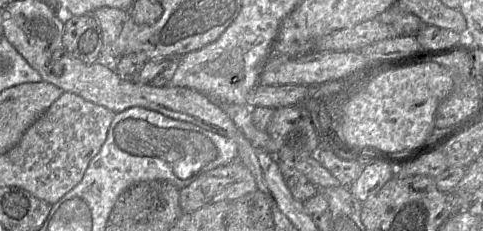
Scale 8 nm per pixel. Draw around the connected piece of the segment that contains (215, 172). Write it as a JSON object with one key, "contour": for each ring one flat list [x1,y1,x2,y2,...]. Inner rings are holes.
{"contour":[[239,157,209,170,179,190,184,213,193,212,218,201,231,202,258,190,251,171]]}

